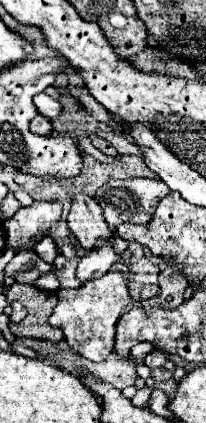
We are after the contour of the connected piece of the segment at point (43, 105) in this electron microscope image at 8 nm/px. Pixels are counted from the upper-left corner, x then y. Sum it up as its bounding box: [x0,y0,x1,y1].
[33,92,61,118]

